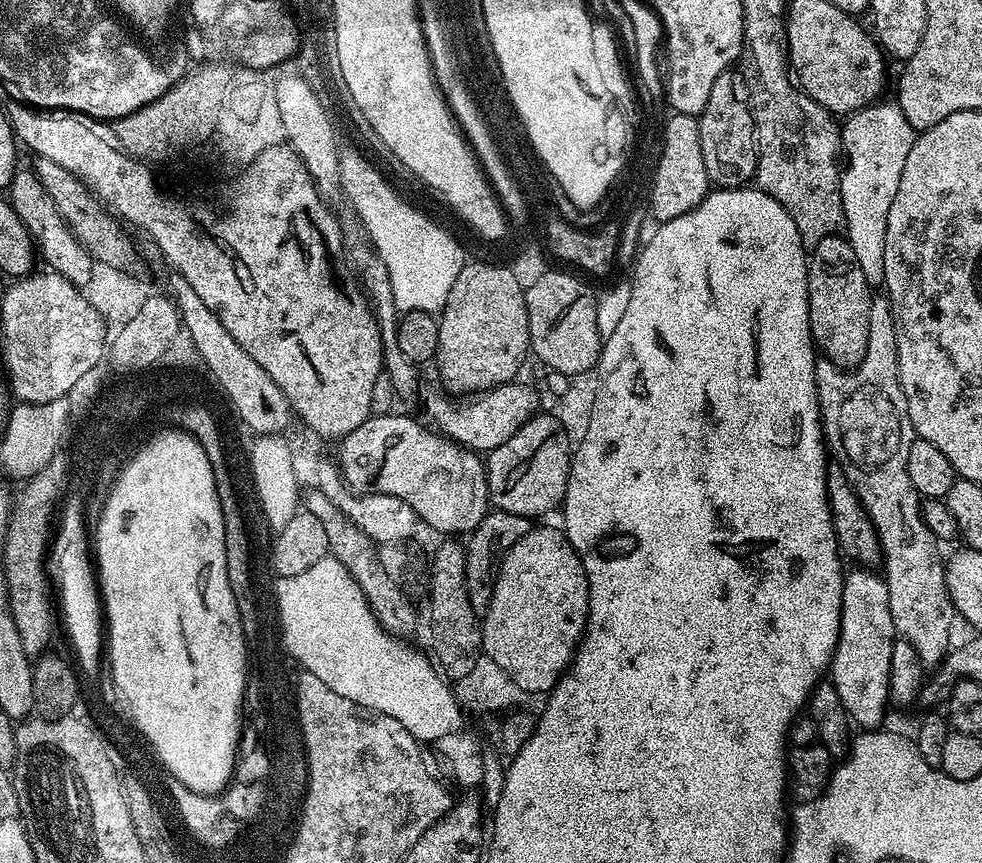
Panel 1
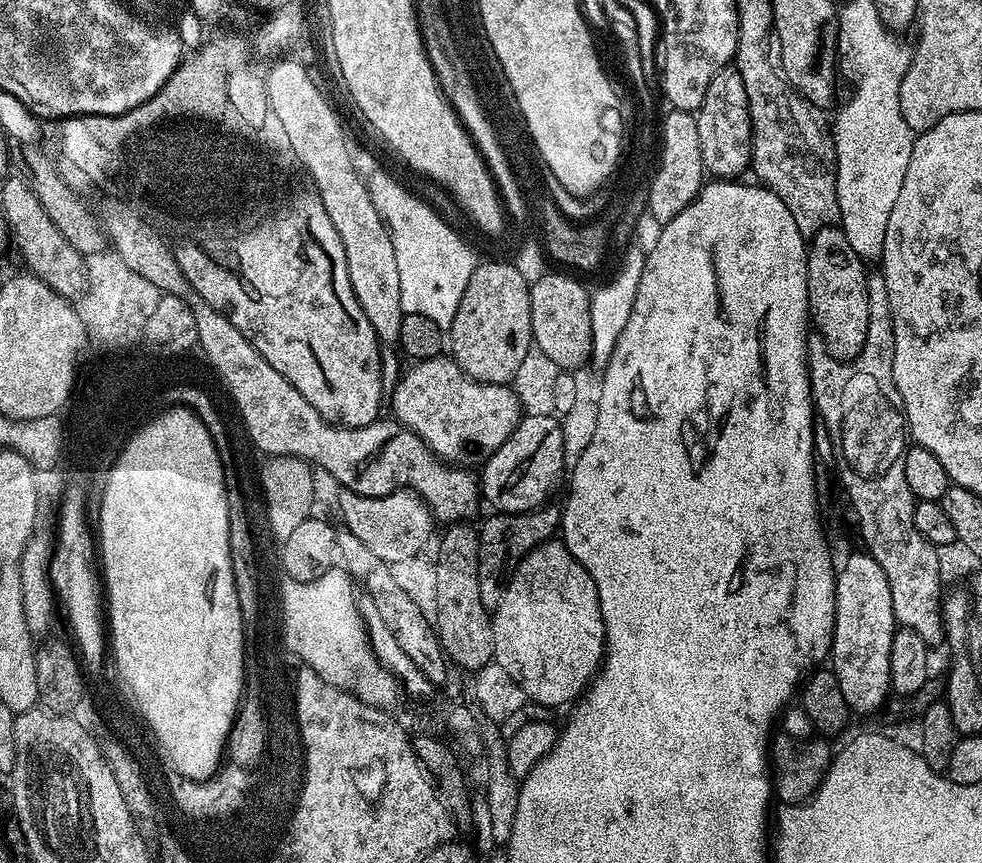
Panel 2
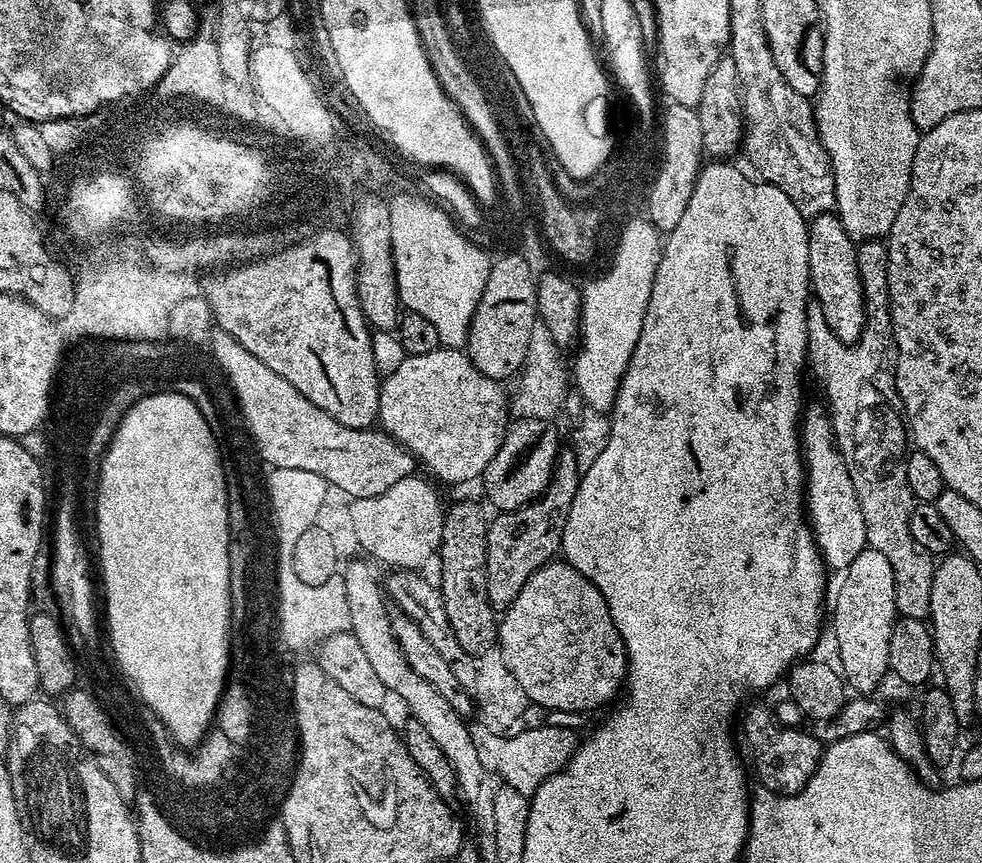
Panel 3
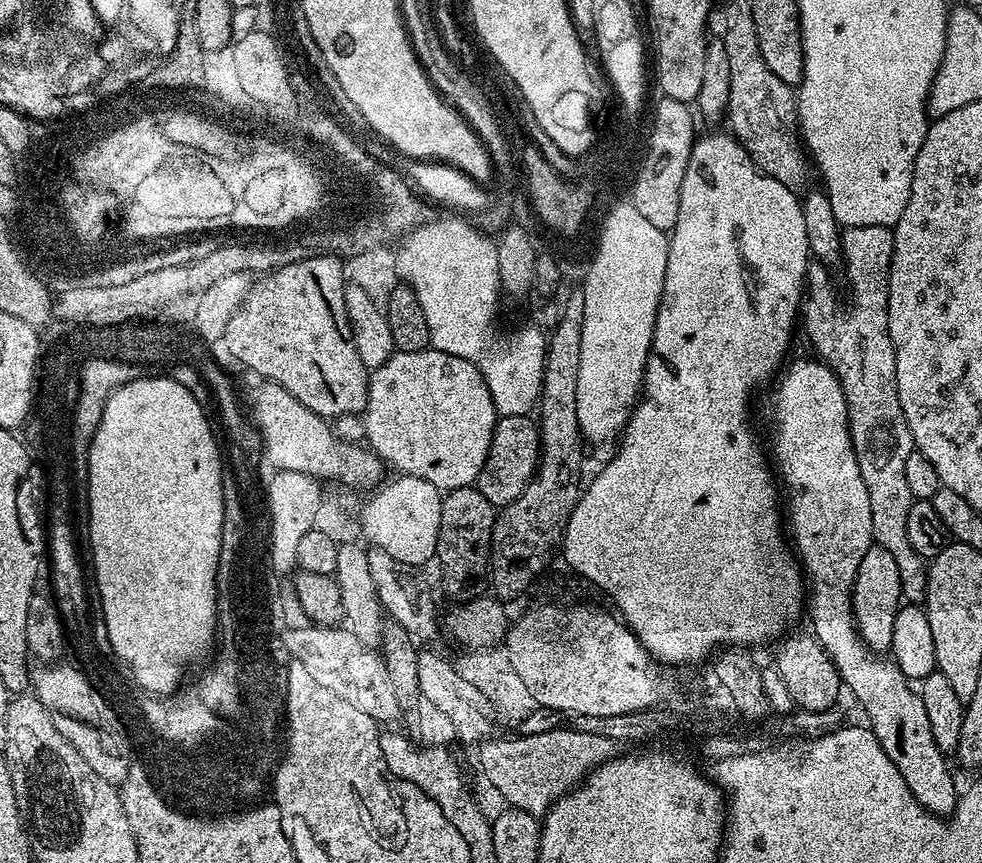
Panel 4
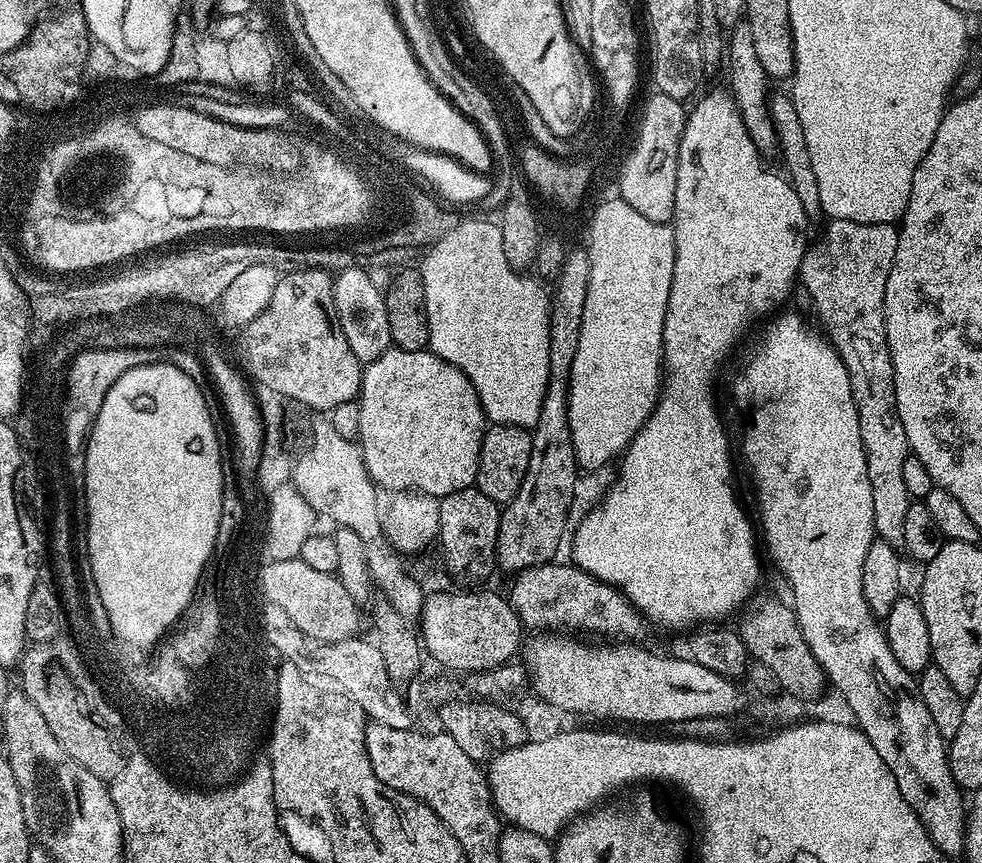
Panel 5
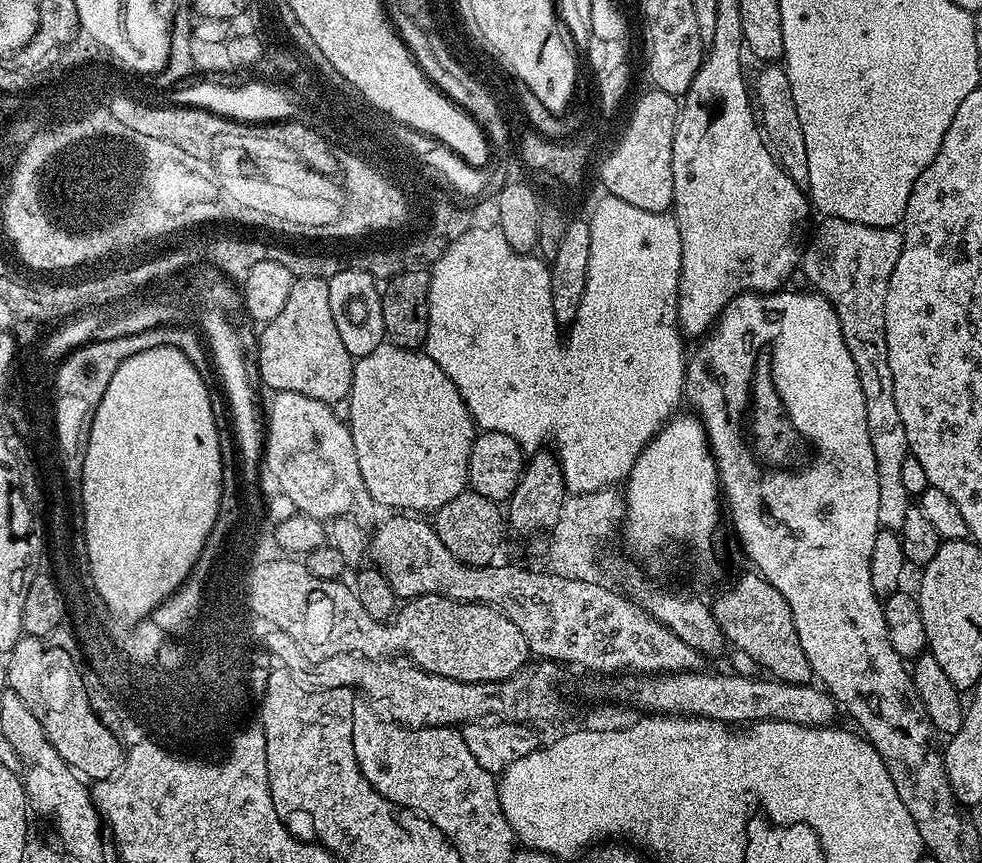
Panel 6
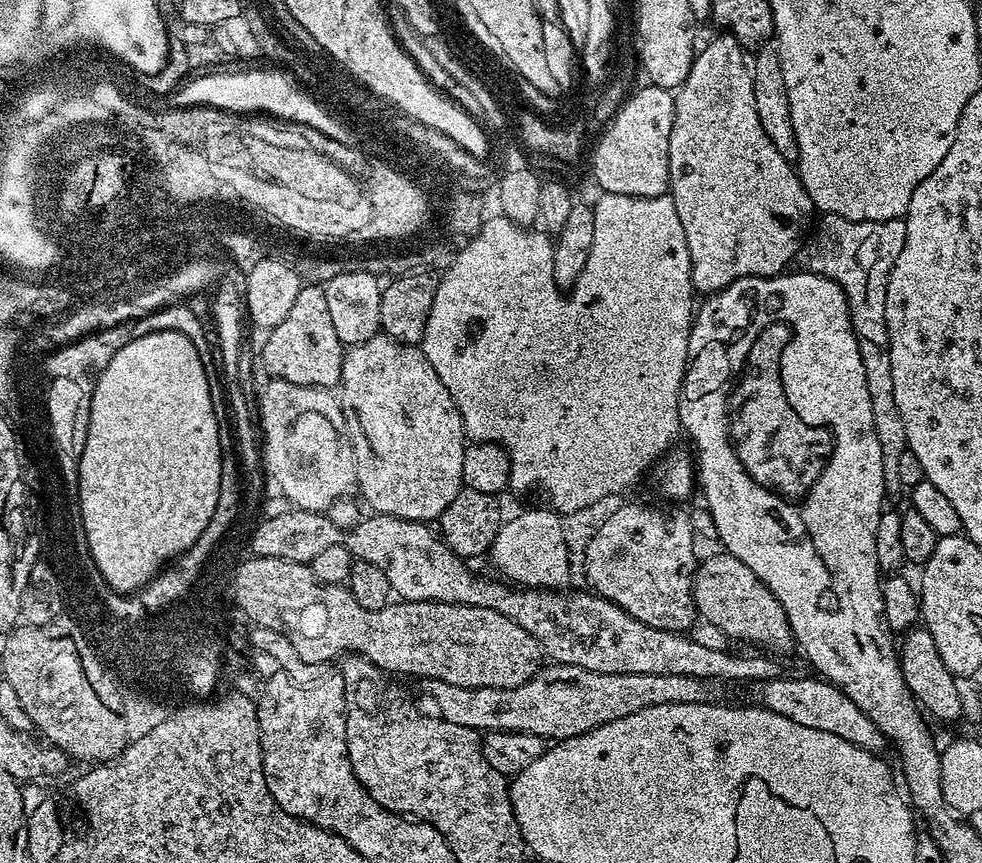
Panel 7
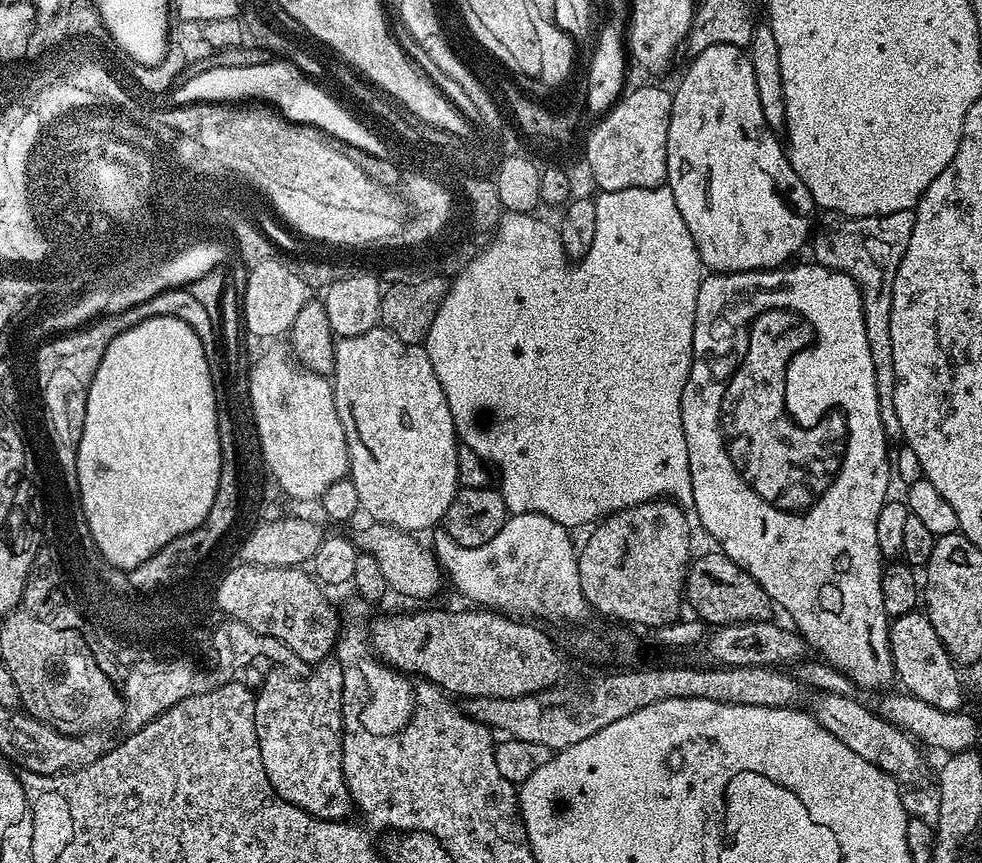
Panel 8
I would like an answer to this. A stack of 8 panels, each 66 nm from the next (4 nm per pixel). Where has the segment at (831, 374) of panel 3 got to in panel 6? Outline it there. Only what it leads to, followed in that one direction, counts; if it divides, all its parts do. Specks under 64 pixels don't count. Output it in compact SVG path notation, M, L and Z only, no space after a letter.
M824 216L821 221L803 249L802 272L804 268L805 278L812 283L809 285L834 306L850 358L854 358L854 366L858 366L858 382L862 382L862 398L866 398L866 426L870 426L870 446L874 446L878 472L878 522L885 528L899 530L910 507L908 491L902 486L902 462L910 453L906 426L902 426L894 402L884 307L890 274L894 274L894 262L898 262L898 254L902 254L904 237L899 227L875 228L846 222L837 216Z

